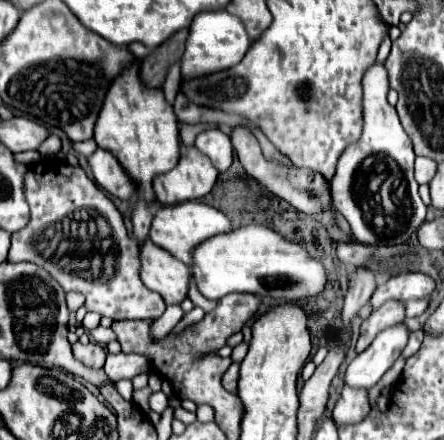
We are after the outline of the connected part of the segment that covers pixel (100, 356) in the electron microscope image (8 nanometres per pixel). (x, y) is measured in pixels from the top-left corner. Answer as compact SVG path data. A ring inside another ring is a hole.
M76 342L76 344L72 346L72 350L74 350L74 356L76 356L80 362L84 362L86 366L92 366L92 368L102 368L102 366L104 366L106 352L102 350L102 346Z

